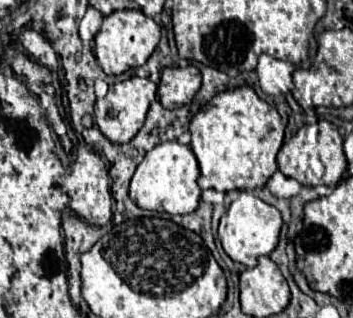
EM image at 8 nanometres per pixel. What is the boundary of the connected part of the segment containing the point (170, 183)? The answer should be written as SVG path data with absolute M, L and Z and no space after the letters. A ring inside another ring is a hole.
M165 141L153 147L139 163L129 185L129 196L141 209L165 211L169 215L193 213L201 201L201 189L197 185L199 165L189 145L177 141Z

